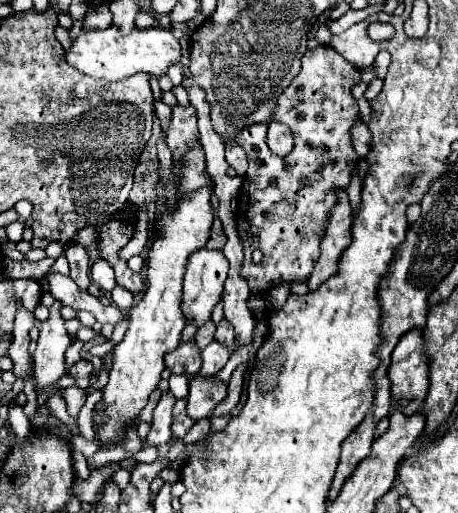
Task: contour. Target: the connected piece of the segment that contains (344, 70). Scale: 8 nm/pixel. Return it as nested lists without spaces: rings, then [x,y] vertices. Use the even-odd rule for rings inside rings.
[[[320,44],[315,50],[308,50],[302,56],[302,68],[298,76],[282,92],[274,110],[274,120],[284,122],[294,134],[292,152],[288,156],[272,154],[266,144],[268,124],[252,124],[238,134],[236,142],[246,150],[250,168],[244,176],[244,188],[240,194],[240,202],[244,208],[236,210],[236,222],[238,234],[244,242],[242,276],[248,278],[252,294],[264,292],[276,286],[280,280],[294,282],[306,280],[310,276],[314,260],[318,260],[318,228],[322,228],[322,220],[326,220],[326,212],[330,212],[330,204],[334,204],[330,188],[346,188],[350,182],[352,164],[358,160],[348,130],[358,120],[358,106],[351,94],[351,88],[360,81],[361,72],[357,67],[344,60],[329,45]],[[256,250],[262,252],[262,260],[258,264],[252,262],[252,254]]]

